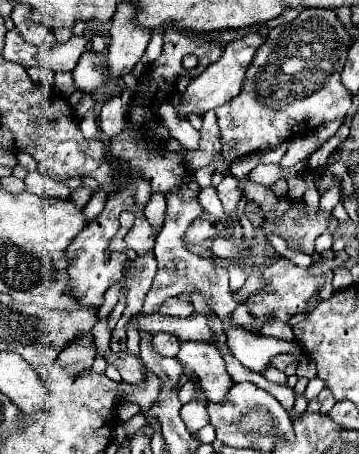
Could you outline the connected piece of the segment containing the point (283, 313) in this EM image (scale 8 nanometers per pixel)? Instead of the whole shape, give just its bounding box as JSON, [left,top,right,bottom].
[239,258,325,334]

